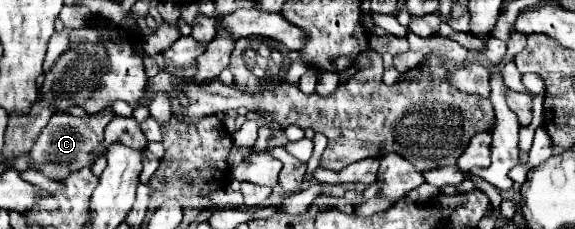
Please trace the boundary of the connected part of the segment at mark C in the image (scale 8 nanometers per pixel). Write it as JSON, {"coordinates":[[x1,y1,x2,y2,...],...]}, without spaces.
{"coordinates":[[105,109,95,115,73,117,73,115,53,115,49,125,41,131,39,139,31,149,31,163,35,169,43,171,49,179,59,179,59,175,67,175,65,171,79,171,85,165,91,165,93,159,89,151,93,151,103,141,103,129,113,119,113,111]]}

